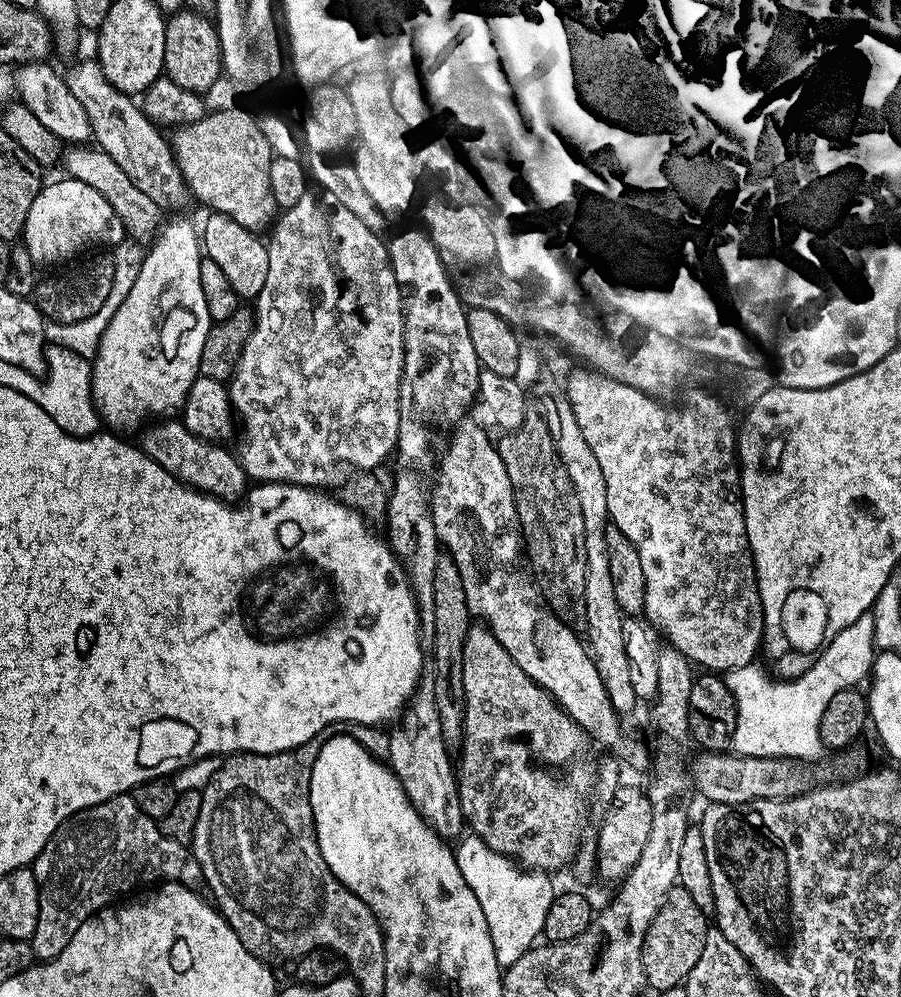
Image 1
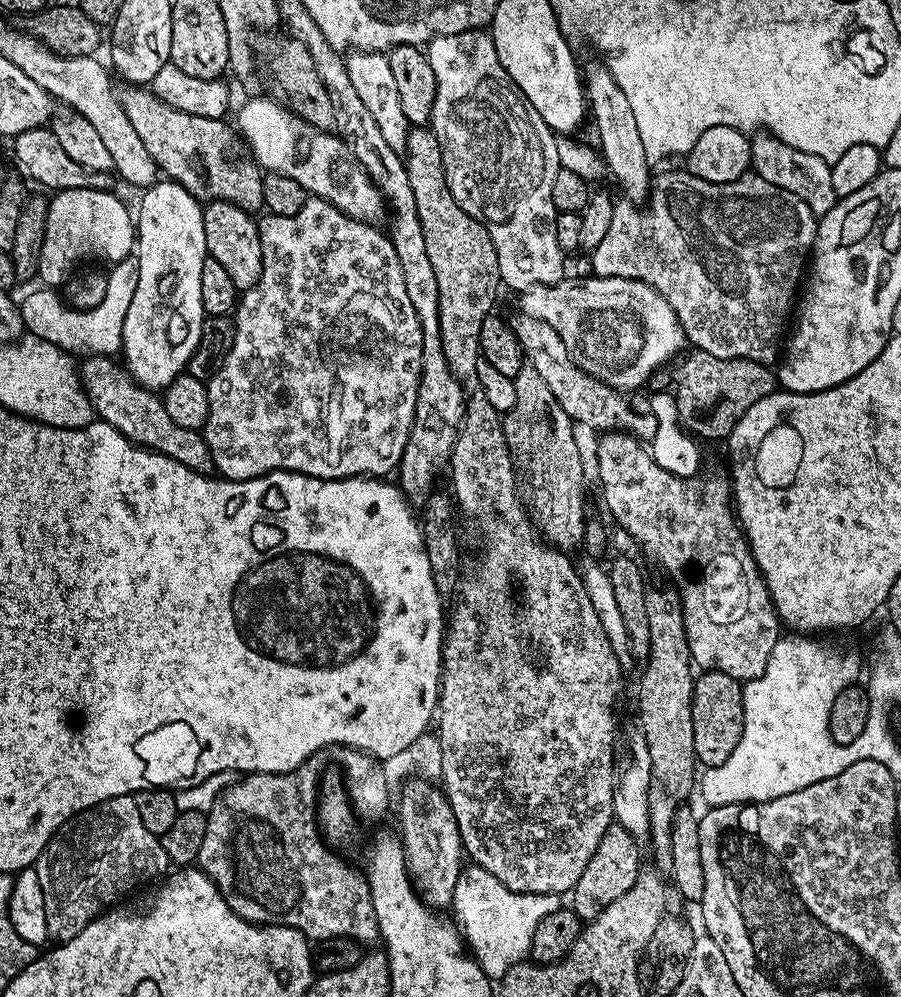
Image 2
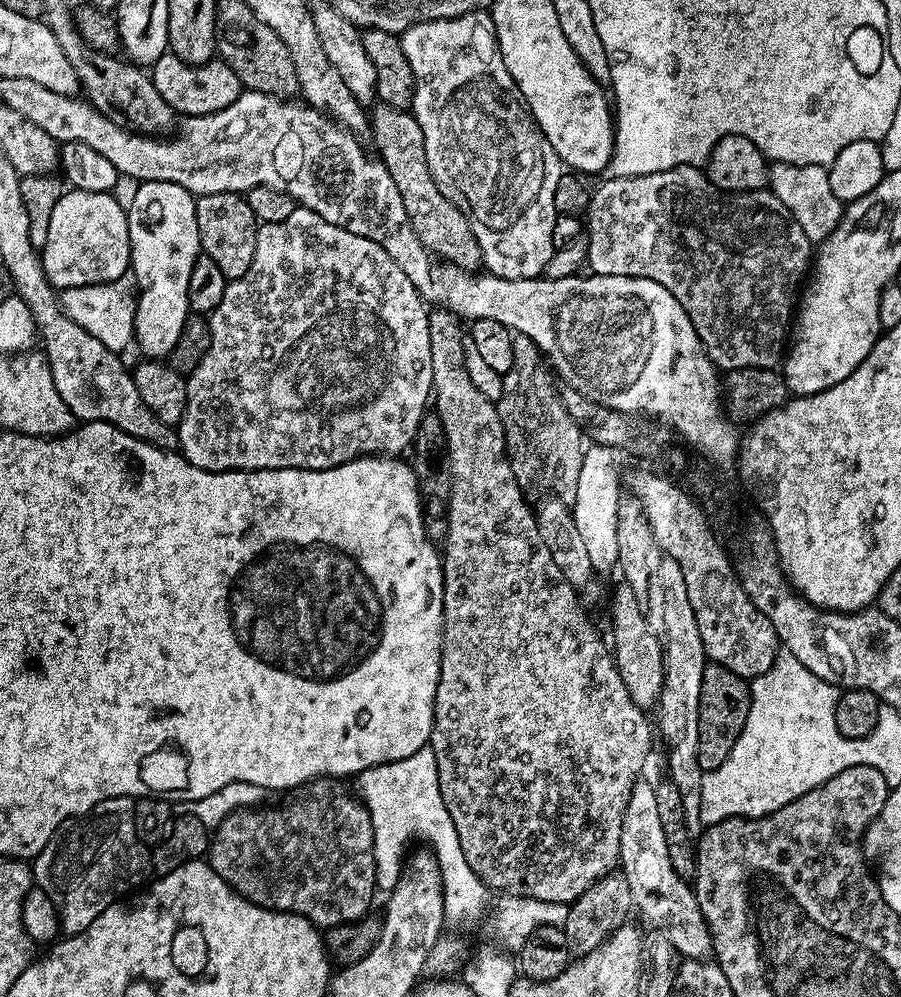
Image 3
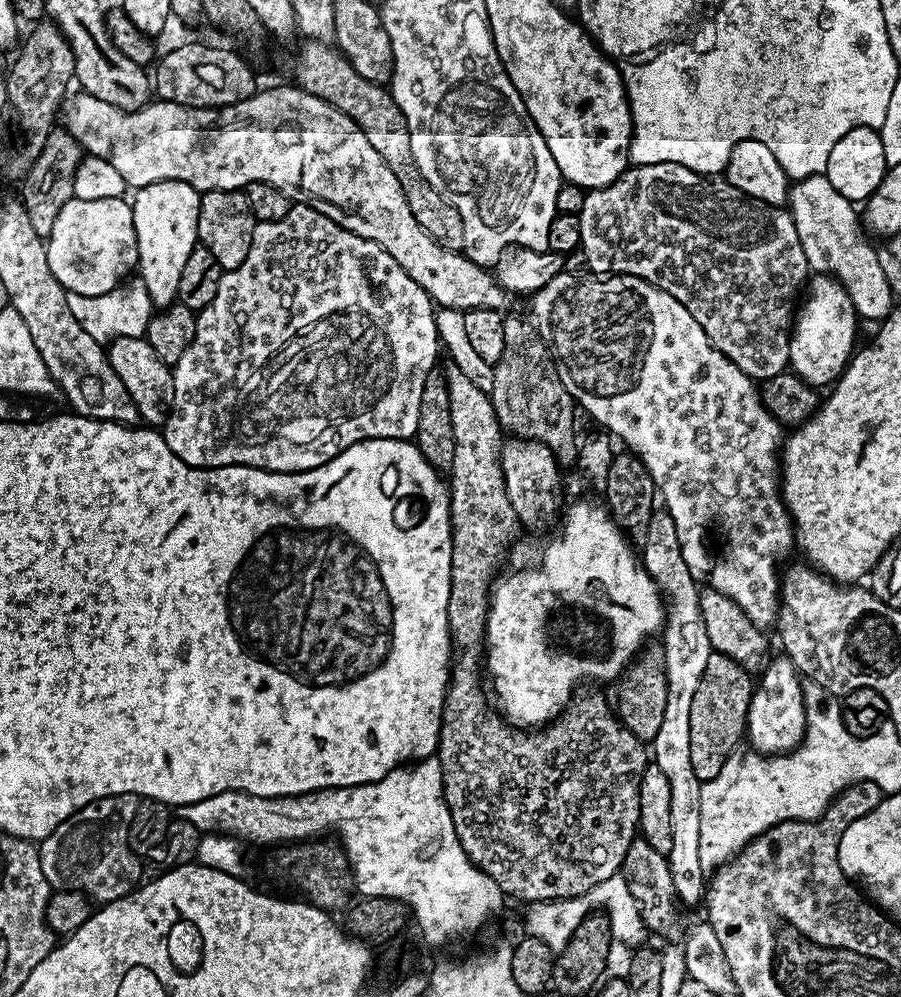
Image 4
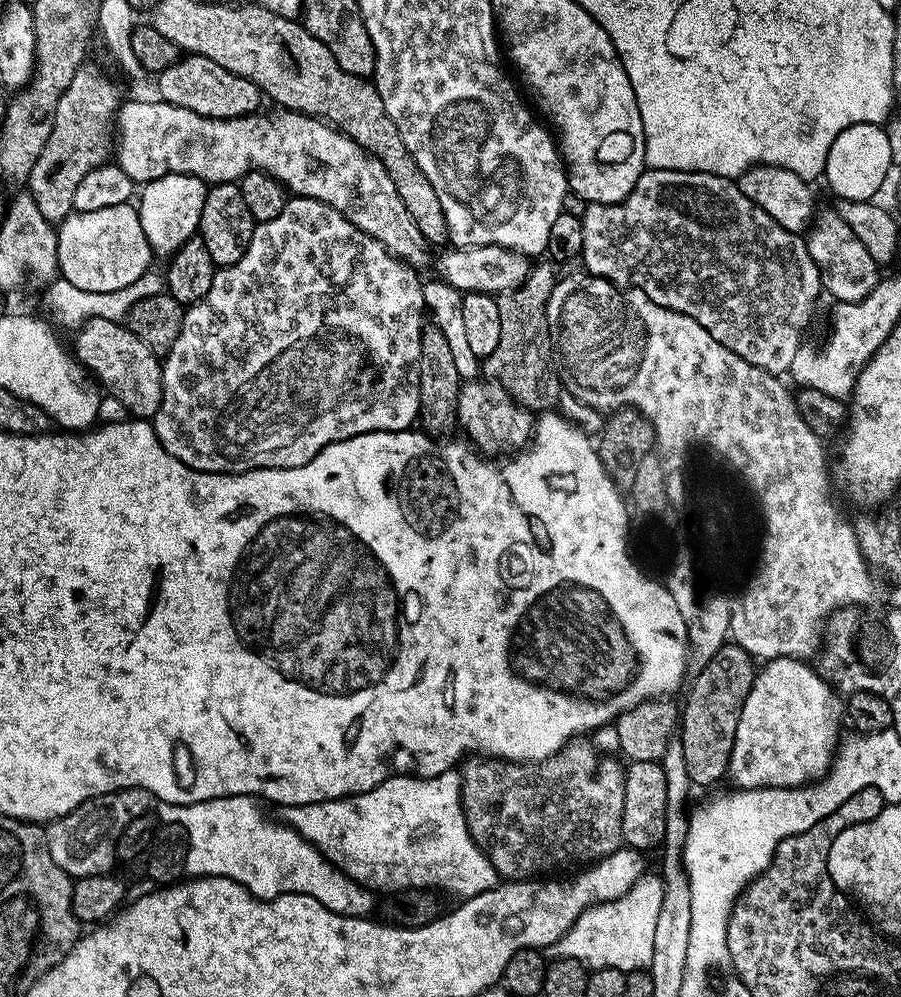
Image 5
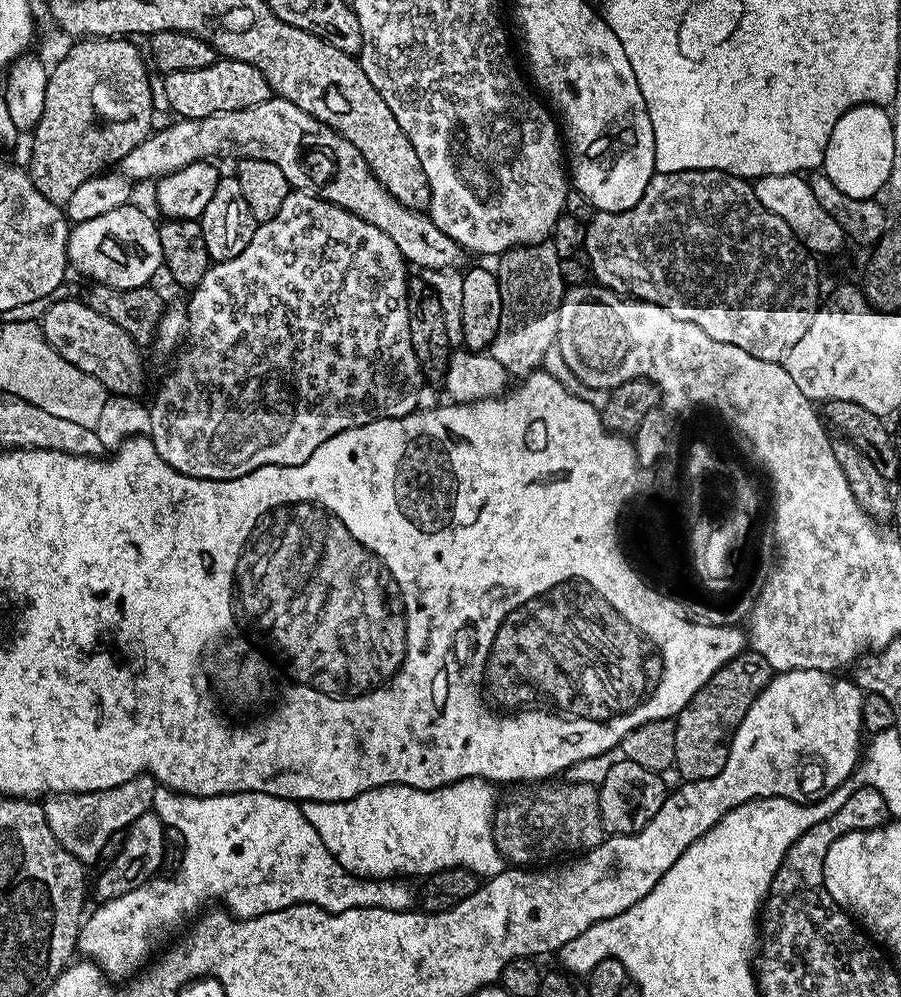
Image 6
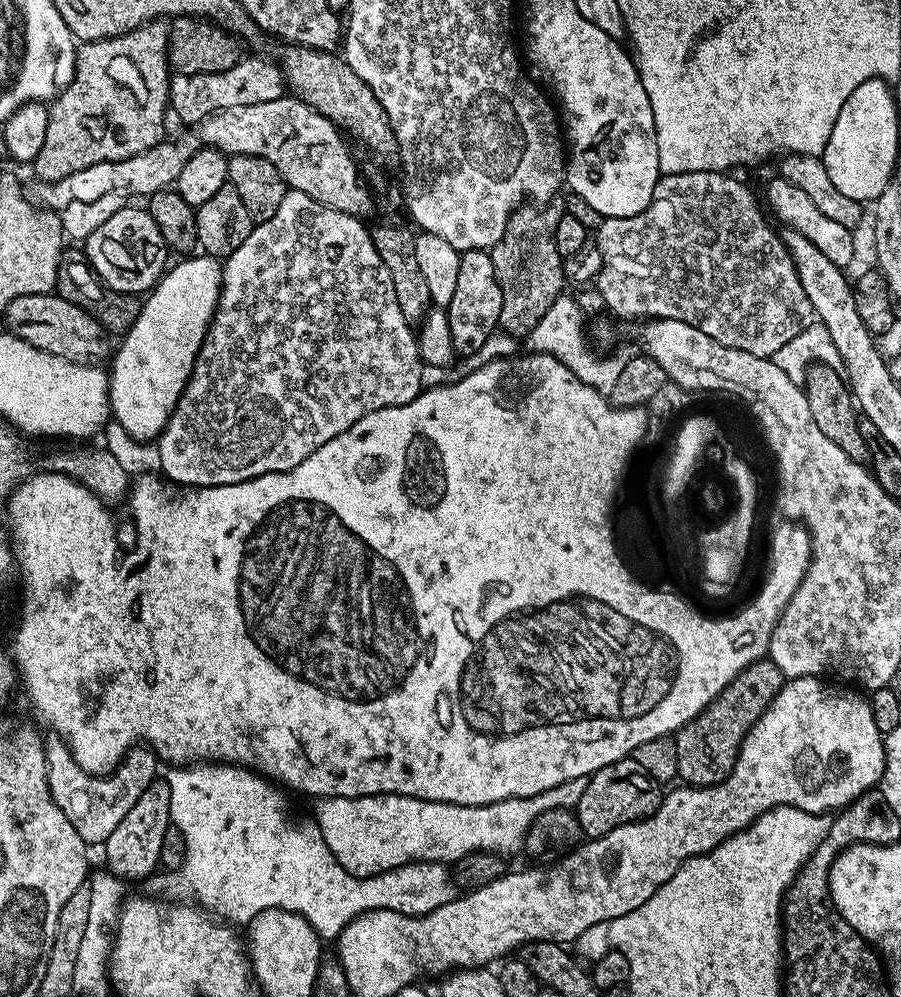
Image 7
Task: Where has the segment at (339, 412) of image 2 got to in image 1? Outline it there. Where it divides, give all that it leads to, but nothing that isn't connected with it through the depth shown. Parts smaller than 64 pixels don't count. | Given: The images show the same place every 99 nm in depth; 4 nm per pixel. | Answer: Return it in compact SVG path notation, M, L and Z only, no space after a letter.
M309 190L298 198L293 208L287 209L275 221L271 229L272 237L267 237L270 270L266 282L254 301L254 323L250 338L244 344L231 380L227 381L228 401L238 417L238 424L244 427L244 437L240 440L238 459L244 473L256 482L283 482L299 484L301 488L330 490L334 484L343 485L350 473L344 469L349 464L356 470L376 470L380 463L396 452L398 438L398 414L400 413L400 383L404 373L404 294L400 283L394 278L392 263L388 257L388 244L380 232L372 232L357 215L338 202L334 194L325 190Z

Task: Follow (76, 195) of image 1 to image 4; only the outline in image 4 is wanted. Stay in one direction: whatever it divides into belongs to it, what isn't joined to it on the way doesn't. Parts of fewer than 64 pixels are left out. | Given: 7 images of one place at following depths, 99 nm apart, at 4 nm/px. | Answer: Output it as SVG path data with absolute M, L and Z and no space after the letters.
M124 196L118 198L97 198L94 202L73 198L62 206L58 219L54 221L54 230L46 237L48 261L54 278L64 287L67 293L94 296L106 295L118 287L125 278L133 275L139 265L138 238L134 234L134 214L131 203Z

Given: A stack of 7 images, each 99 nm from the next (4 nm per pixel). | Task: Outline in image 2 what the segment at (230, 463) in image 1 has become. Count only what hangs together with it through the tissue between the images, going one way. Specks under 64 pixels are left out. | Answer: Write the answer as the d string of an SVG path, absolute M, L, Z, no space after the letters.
M89 355L87 359L88 361L85 364L81 363L78 368L80 383L84 385L84 393L88 396L88 401L92 403L93 413L99 419L114 426L114 430L118 430L132 443L139 444L140 447L147 448L150 452L162 454L166 458L174 458L174 462L182 462L182 466L190 470L207 473L212 468L212 459L203 435L197 429L178 426L178 422L174 422L170 414L166 414L163 399L155 391L142 387L123 363L117 362L112 356Z

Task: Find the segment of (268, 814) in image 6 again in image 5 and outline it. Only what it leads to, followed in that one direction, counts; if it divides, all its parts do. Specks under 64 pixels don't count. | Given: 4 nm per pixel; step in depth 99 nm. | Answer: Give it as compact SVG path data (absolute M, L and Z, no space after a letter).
M215 796L213 800L203 800L197 804L157 803L155 815L162 818L163 823L180 824L184 828L188 842L188 853L184 858L183 871L189 877L221 876L230 878L242 885L251 896L260 900L273 900L286 894L306 894L310 898L318 898L322 906L334 910L343 916L367 917L375 906L373 889L352 880L343 870L335 868L309 840L302 838L298 830L279 819L271 820L264 813L265 805L255 796Z

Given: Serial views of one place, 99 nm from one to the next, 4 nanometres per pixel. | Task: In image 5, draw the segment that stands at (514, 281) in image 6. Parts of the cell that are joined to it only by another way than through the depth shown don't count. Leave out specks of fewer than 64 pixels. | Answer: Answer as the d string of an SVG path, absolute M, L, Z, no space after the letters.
M551 263L540 264L531 269L528 275L512 289L511 292L503 293L498 299L498 314L502 314L502 334L498 337L498 346L494 354L490 354L483 361L482 368L492 380L501 384L512 399L522 407L531 410L548 410L553 407L552 404L562 396L562 380L552 369L552 360L554 364L554 341L552 331L548 325L548 303L550 294L554 290L558 279L557 269Z

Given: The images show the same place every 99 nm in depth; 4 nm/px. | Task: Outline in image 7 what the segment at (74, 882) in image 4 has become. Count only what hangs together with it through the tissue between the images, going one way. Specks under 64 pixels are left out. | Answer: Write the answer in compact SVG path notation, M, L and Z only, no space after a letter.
M49 739L44 746L44 755L48 761L48 785L54 802L58 804L58 810L66 814L70 820L70 826L78 830L78 834L89 846L103 845L105 840L114 834L114 829L122 818L142 798L142 794L157 779L158 757L151 747L133 746L124 755L120 765L107 776L91 776L78 762L74 762L72 751L64 743L63 739Z

